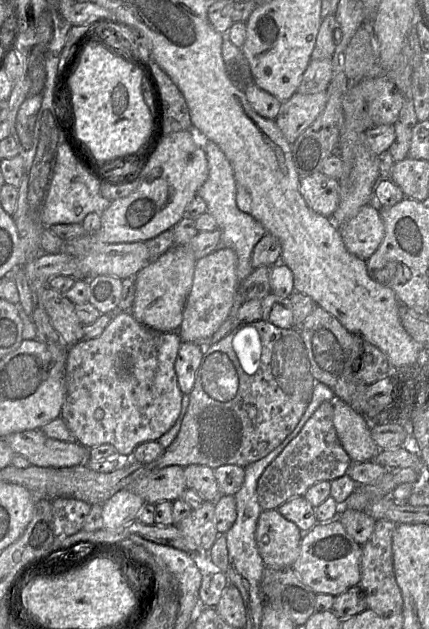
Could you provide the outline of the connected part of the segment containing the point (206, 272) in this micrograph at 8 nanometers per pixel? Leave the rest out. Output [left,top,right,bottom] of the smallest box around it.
[178,248,239,343]

